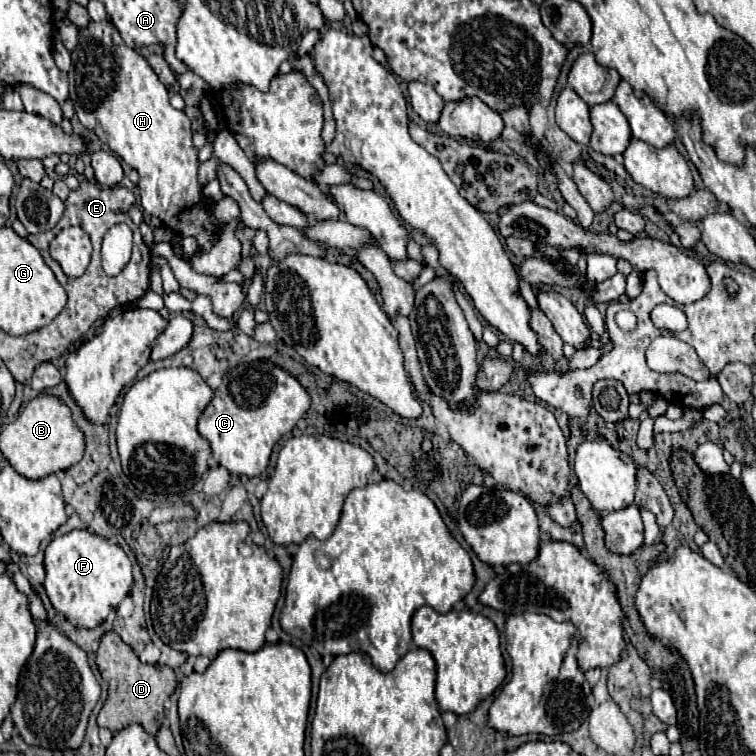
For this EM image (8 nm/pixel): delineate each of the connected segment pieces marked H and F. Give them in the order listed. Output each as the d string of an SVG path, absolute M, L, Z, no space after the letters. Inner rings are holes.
M104 20L94 22L80 30L78 46L72 52L72 68L68 70L68 78L72 84L70 100L74 102L74 110L80 122L94 130L108 148L118 154L126 164L136 168L140 174L138 188L142 194L142 208L158 216L168 228L178 232L180 236L194 236L198 240L200 250L210 250L218 240L222 228L212 224L210 206L202 200L202 186L198 182L198 150L192 146L192 130L190 120L182 110L170 106L170 94L166 86L158 80L152 66L132 48L128 48L116 28Z
M88 530L56 536L46 548L44 588L52 606L78 628L94 628L118 608L132 586L132 562L118 546Z

